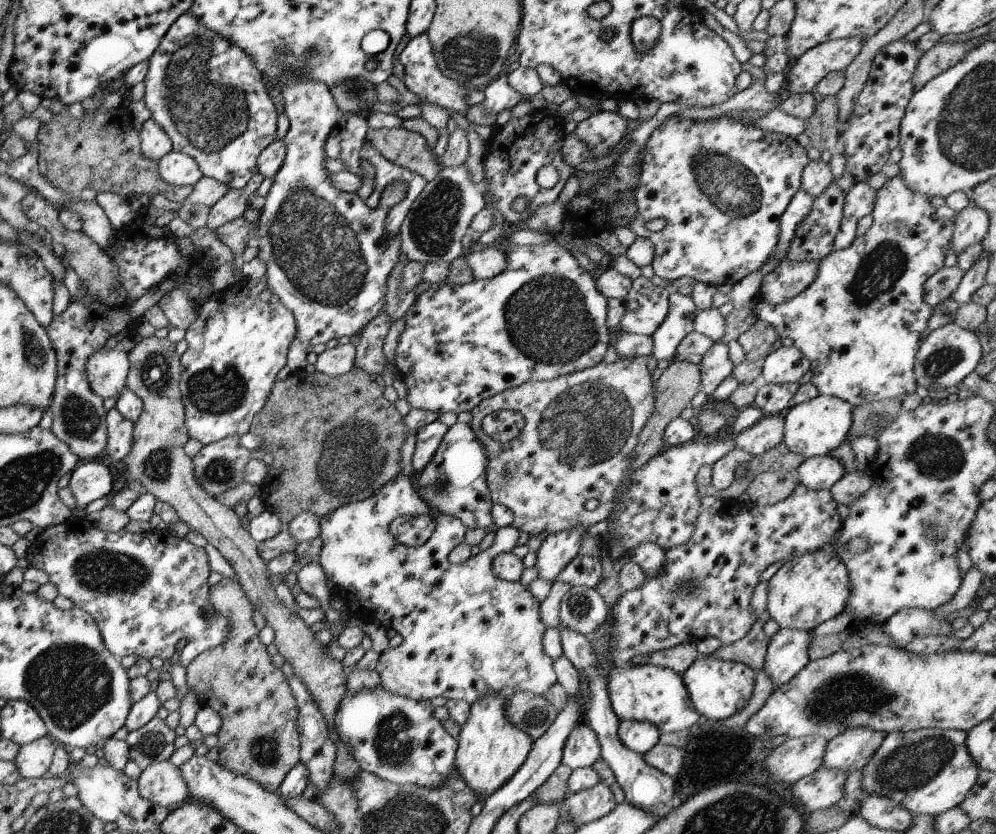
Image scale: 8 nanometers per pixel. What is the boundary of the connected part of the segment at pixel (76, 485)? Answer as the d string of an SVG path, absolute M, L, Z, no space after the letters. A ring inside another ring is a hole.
M101 459L82 461L70 472L68 487L75 498L74 518L84 517L83 508L97 498L109 494L112 486L111 472L107 463Z

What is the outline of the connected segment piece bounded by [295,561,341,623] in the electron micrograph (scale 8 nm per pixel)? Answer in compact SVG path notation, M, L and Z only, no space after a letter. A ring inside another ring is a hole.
M318 561L305 564L295 576L296 584L299 585L299 588L301 588L307 596L311 596L311 598L315 598L315 600L319 602L319 607L323 611L324 620L328 623L341 620L341 615L329 605L332 594L325 585L327 580Z

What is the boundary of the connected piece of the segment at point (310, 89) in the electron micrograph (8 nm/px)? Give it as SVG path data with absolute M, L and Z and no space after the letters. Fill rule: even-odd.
M305 76L281 79L280 82L282 83L281 96L283 98L283 114L287 116L289 126L285 136L282 138L283 144L285 145L285 158L282 160L279 170L272 176L270 188L264 199L260 202L259 220L256 224L256 230L254 231L254 244L258 247L256 257L259 258L259 260L263 260L263 264L265 264L265 274L263 278L267 284L267 288L277 295L277 300L279 300L282 305L285 305L287 310L290 310L291 314L293 314L293 318L295 318L296 333L294 339L291 340L291 344L289 344L286 354L286 365L291 371L296 371L299 369L308 369L307 361L305 361L307 358L305 356L309 354L313 346L326 344L329 340L339 340L339 338L343 338L343 336L347 336L348 338L352 335L355 336L355 334L361 332L375 316L379 316L379 314L384 311L383 305L385 304L385 292L387 291L387 276L397 263L397 256L400 254L400 251L399 241L396 239L396 236L393 238L387 236L387 240L385 240L385 224L383 224L383 222L387 210L405 198L405 184L399 184L399 182L389 184L389 186L381 192L377 208L373 209L367 208L367 205L357 197L356 193L351 194L347 191L339 190L335 188L335 186L331 186L329 172L327 172L325 168L326 160L323 146L325 146L327 134L331 132L331 128L335 126L335 122L337 122L339 117L339 110L335 101L331 98L331 93L325 84L321 84L319 81L309 80Z

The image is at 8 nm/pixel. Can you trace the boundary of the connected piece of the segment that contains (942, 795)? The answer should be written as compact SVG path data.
M939 728L887 733L871 760L861 769L859 790L875 796L887 796L911 815L934 817L958 806L979 774L979 768L966 748L966 738L965 730Z

